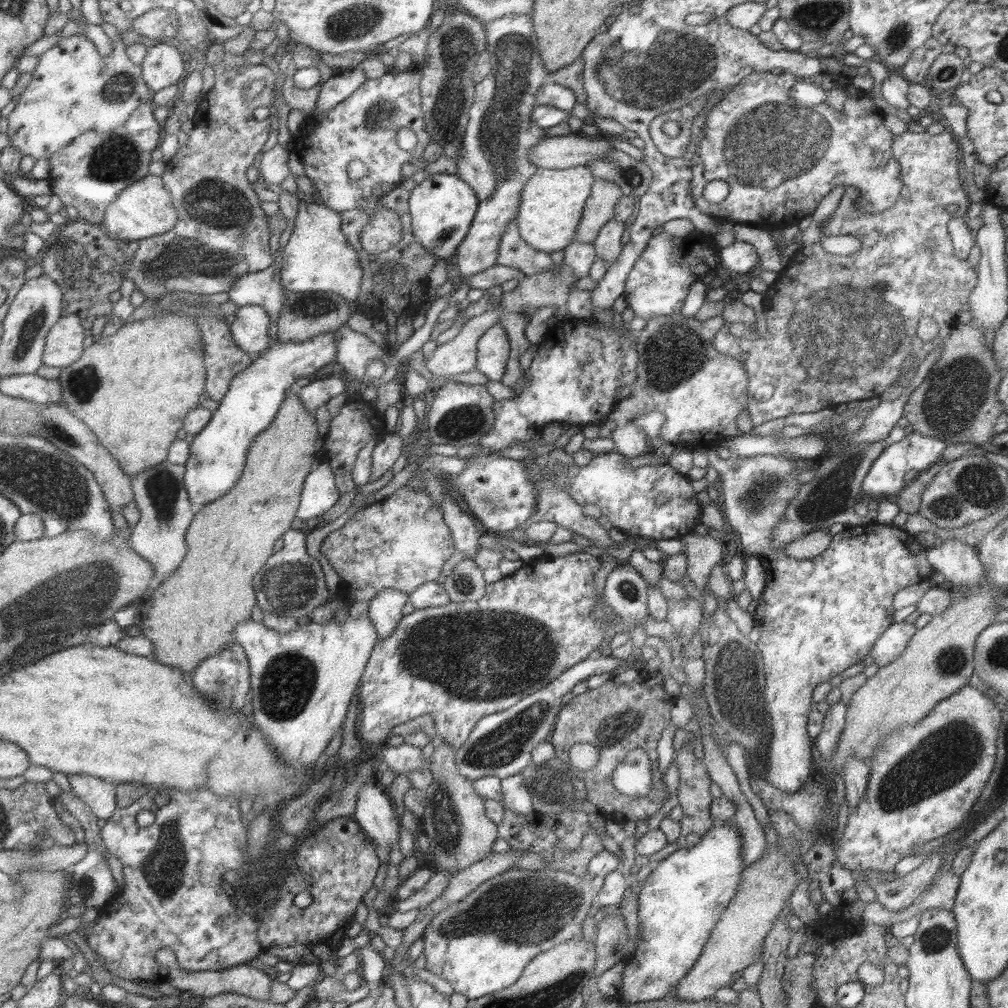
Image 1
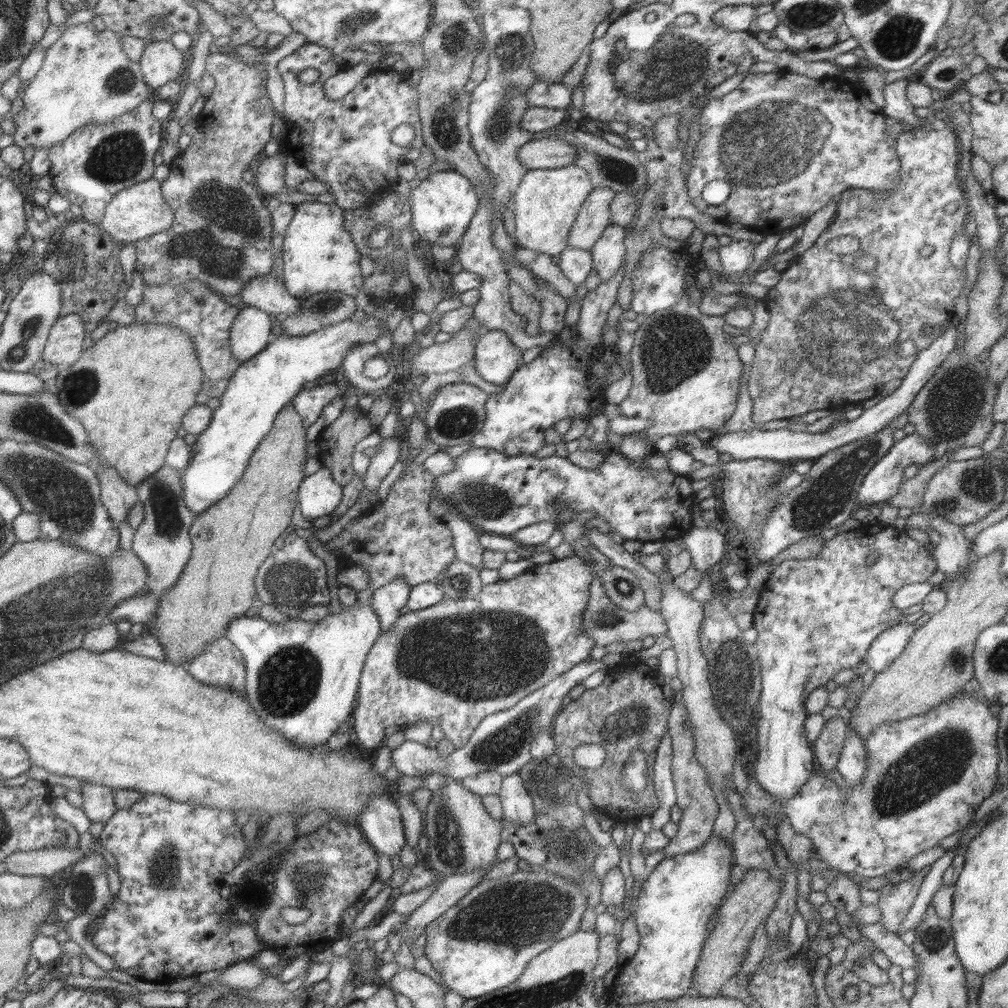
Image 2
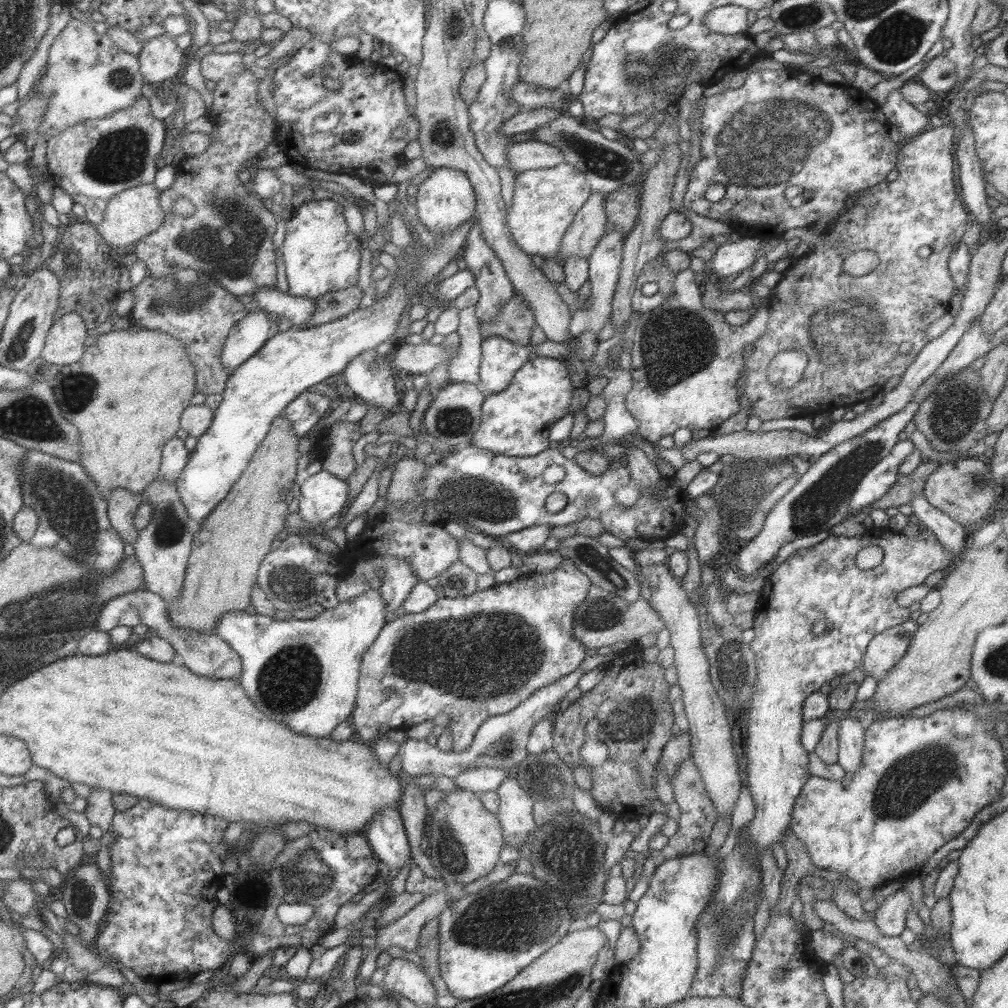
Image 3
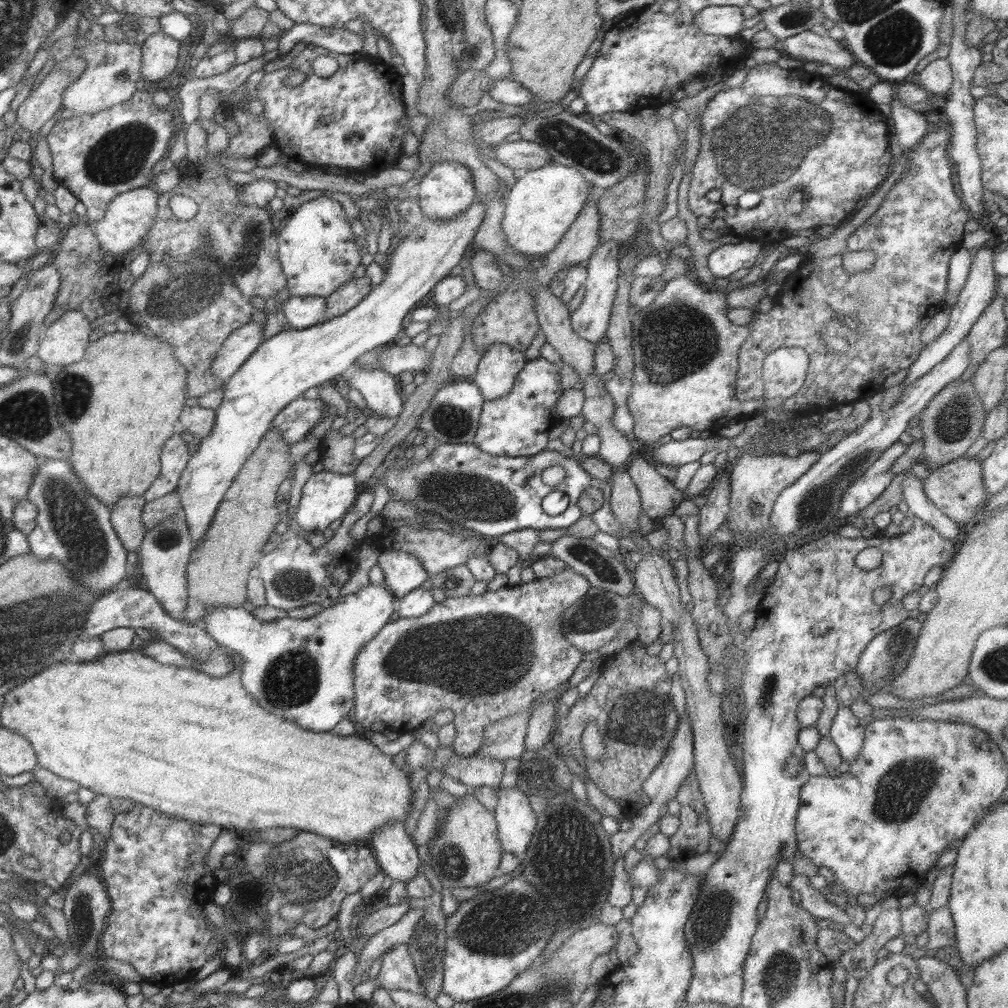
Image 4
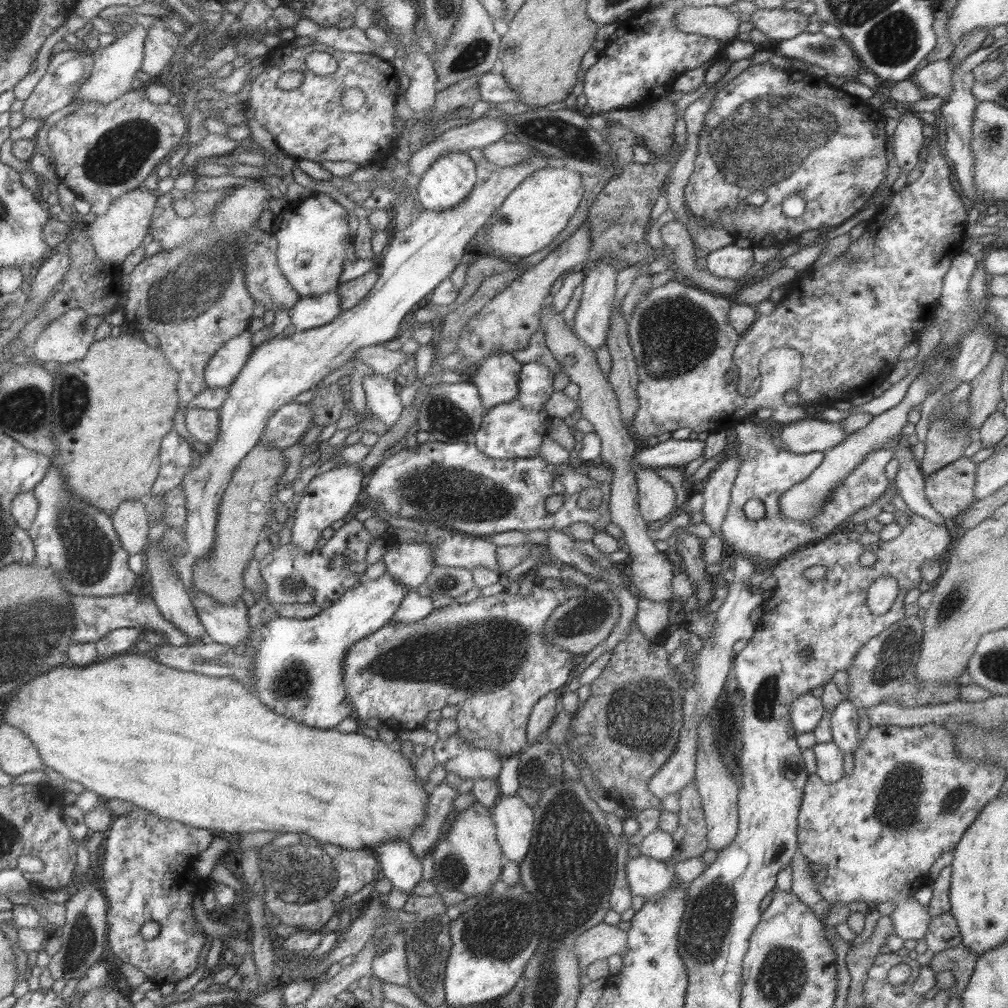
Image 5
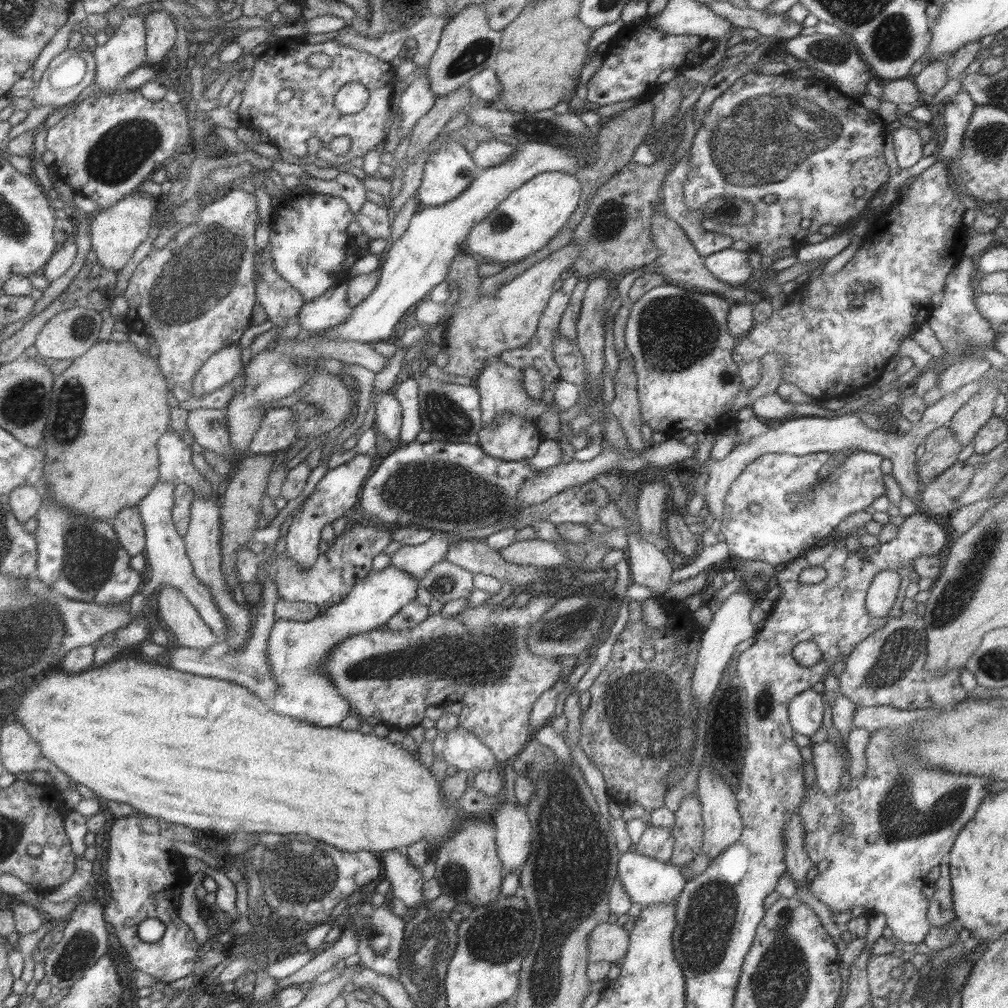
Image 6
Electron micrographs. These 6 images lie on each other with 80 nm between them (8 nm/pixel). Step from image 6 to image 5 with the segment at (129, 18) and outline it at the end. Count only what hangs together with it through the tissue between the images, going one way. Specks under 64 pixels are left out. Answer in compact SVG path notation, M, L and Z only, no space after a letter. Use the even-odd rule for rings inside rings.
M136 22L135 25L128 27L124 35L115 36L115 41L112 41L105 48L97 48L97 50L90 52L93 59L91 74L79 86L79 90L74 92L72 100L76 100L78 105L84 102L107 104L108 102L113 102L119 96L123 96L126 92L131 91L131 81L137 78L142 67L145 35L146 27Z

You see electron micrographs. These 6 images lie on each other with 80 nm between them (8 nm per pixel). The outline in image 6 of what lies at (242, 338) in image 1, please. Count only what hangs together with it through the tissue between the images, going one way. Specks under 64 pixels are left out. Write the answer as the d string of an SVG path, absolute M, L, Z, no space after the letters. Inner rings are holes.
M238 342L220 348L201 365L193 377L193 394L200 396L230 383L241 372L241 349Z

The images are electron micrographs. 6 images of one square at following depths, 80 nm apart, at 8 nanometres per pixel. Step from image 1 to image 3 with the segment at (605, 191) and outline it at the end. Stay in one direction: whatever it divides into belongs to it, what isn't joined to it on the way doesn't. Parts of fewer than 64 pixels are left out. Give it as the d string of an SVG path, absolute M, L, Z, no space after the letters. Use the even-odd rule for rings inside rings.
M591 192L575 214L561 239L557 256L563 262L565 257L585 257L606 231L606 216L603 210L608 193Z

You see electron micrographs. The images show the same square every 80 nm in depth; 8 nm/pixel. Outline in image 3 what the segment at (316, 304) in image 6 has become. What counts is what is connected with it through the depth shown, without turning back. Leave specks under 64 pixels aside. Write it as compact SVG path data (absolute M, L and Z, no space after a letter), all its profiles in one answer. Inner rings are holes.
M275 286L255 289L252 299L255 300L260 310L275 312L280 319L288 319L292 326L304 323L314 309L314 302L311 298L281 292L275 289Z

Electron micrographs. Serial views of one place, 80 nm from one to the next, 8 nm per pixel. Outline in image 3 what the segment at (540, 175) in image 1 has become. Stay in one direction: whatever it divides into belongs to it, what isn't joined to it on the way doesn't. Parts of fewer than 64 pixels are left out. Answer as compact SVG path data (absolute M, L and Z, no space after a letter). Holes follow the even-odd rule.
M565 162L553 168L524 170L514 178L512 205L506 212L506 225L515 244L528 255L556 256L562 236L591 190L584 174Z

